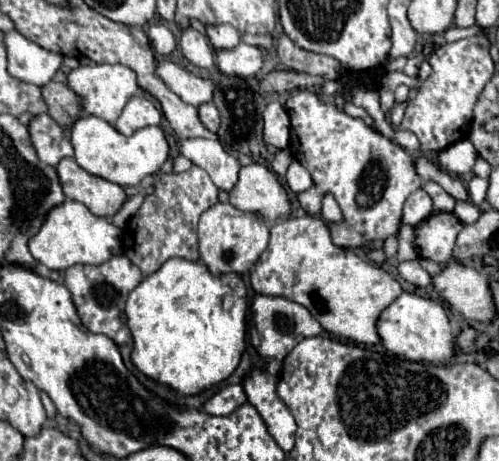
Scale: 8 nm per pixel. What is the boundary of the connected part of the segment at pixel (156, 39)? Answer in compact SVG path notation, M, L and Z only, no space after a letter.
M154 23L148 27L148 39L150 39L150 45L152 49L158 53L158 55L170 55L172 49L176 47L176 39L172 35L172 31L166 27L166 25L160 25L160 23Z

